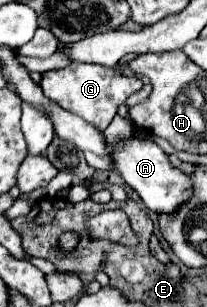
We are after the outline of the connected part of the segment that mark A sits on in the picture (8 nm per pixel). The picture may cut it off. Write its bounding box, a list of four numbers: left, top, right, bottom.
[107,135,191,213]

